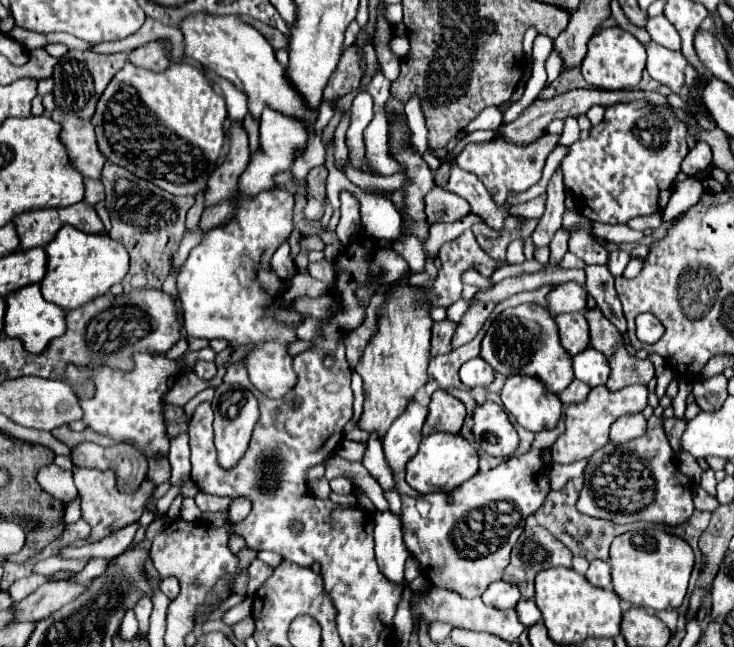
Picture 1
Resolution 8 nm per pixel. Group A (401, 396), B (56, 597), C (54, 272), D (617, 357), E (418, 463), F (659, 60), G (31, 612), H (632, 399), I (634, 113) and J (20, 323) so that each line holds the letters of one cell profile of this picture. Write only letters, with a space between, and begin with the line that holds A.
A
B G
C
D
E
F
H
I
J

